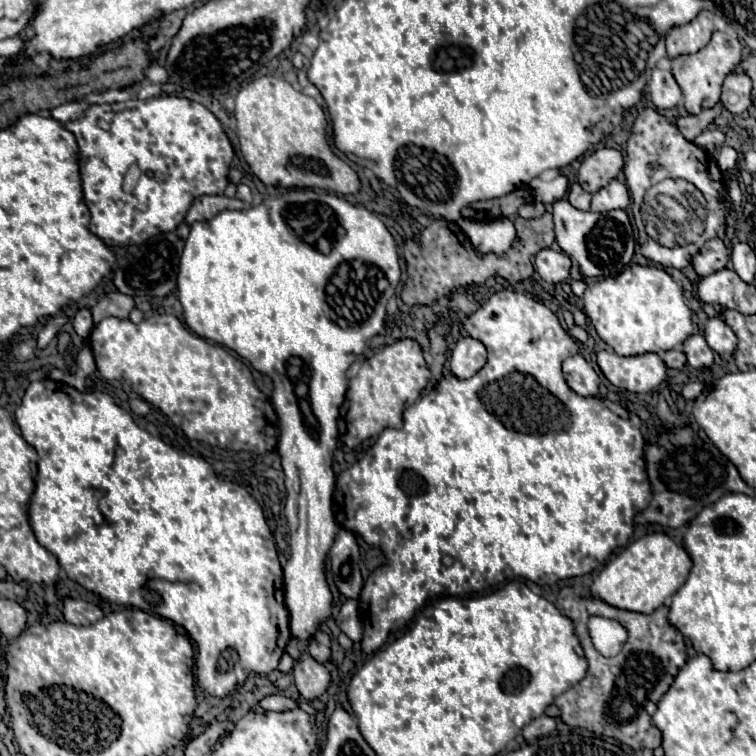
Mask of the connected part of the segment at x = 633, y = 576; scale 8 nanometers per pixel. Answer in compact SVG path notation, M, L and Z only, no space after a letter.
M650 534L616 554L592 582L590 592L614 608L652 614L684 584L690 566L690 556L682 546L678 546L666 534Z

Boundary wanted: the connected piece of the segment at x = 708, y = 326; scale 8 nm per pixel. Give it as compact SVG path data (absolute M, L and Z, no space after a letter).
M712 316L704 324L704 338L708 346L720 356L730 356L736 348L736 334L718 316Z

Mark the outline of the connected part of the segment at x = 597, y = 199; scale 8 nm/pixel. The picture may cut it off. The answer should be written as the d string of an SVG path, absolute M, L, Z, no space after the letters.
M612 180L608 188L592 194L592 212L610 212L610 210L626 210L630 204L630 194L626 186L618 180Z

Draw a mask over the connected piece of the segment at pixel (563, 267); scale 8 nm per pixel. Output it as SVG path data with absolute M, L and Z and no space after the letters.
M550 248L540 250L534 260L534 268L538 270L538 274L550 284L566 280L570 274L570 266L572 262L568 256L564 256L564 252L554 252Z

